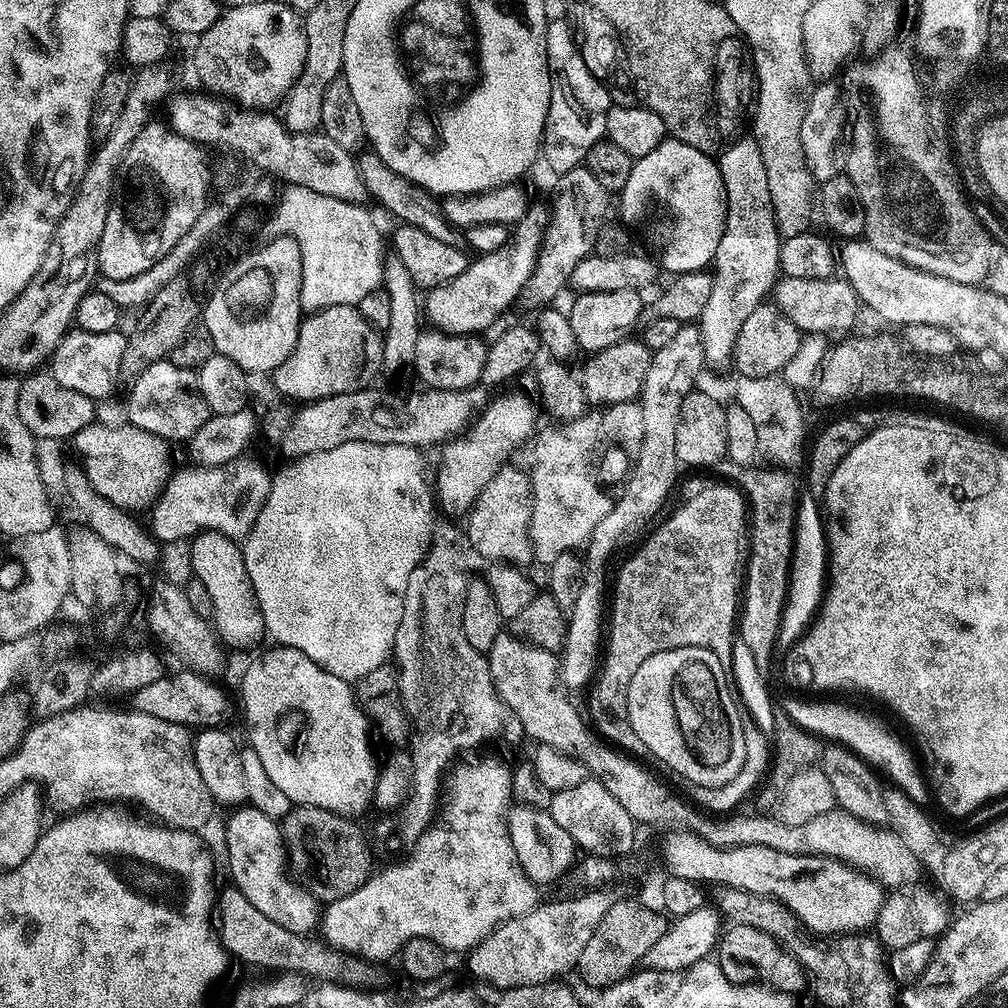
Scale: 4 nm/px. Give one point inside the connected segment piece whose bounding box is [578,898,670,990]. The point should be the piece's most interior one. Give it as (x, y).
(618, 945)

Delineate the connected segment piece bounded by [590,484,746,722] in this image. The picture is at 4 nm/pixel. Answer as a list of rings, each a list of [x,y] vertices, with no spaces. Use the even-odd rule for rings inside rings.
[[[712,484],[694,493],[669,520],[663,520],[655,525],[657,528],[621,566],[616,576],[616,593],[610,596],[606,651],[590,684],[590,702],[600,704],[600,708],[608,708],[608,712],[612,712],[612,716],[617,716],[621,722],[628,719],[630,678],[634,678],[638,666],[655,652],[698,646],[710,650],[725,670],[731,666],[732,641],[738,632],[738,597],[742,592],[740,543],[746,540],[746,497],[739,487]],[[616,632],[652,632],[656,640],[616,640]]]

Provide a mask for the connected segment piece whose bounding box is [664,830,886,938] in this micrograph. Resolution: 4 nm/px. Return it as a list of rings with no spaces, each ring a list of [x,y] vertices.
[[[669,832],[672,833],[664,844],[664,860],[668,863],[667,871],[673,876],[772,896],[795,913],[809,933],[820,938],[835,932],[850,934],[855,930],[868,930],[876,923],[885,889],[868,873],[843,864],[841,860],[829,856],[782,854],[782,850],[770,850],[770,846],[719,848],[695,832]]]

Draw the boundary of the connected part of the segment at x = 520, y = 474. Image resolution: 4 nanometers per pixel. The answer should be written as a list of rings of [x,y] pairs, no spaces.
[[[505,466],[486,482],[482,494],[474,502],[471,512],[466,517],[466,531],[468,542],[473,553],[485,556],[488,562],[511,562],[517,566],[527,565],[527,560],[533,559],[532,541],[528,538],[528,523],[532,517],[532,481],[529,473],[520,468]]]

